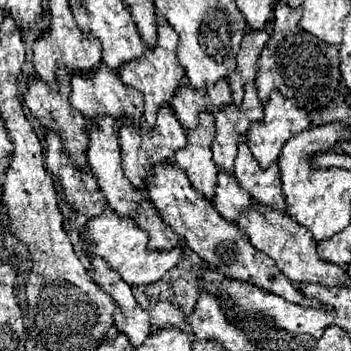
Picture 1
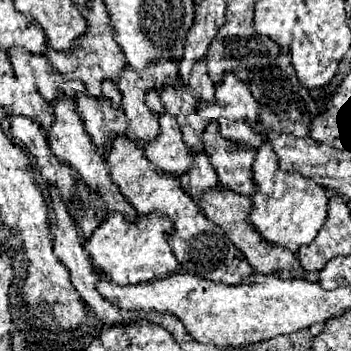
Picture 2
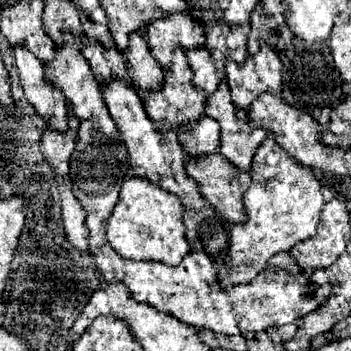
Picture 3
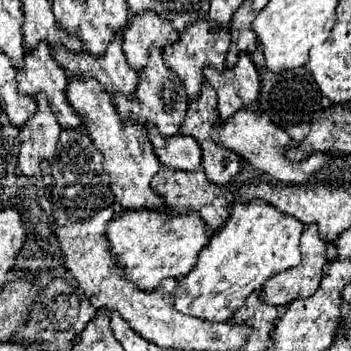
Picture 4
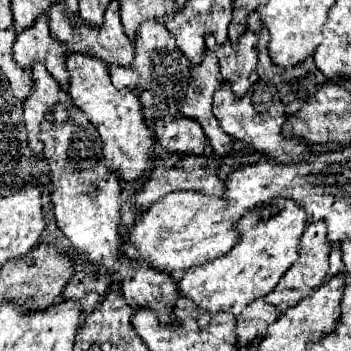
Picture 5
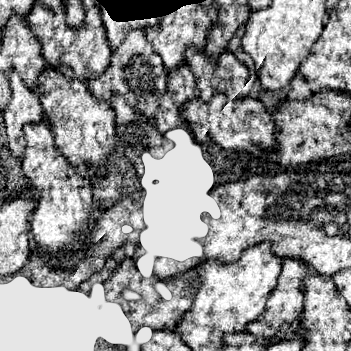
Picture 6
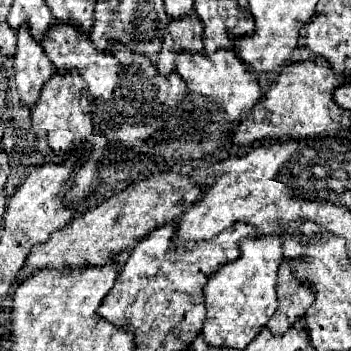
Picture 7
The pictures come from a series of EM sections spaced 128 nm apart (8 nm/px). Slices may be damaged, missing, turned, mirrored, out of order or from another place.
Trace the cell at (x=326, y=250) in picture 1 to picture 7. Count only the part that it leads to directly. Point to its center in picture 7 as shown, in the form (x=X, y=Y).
(x=294, y=299)

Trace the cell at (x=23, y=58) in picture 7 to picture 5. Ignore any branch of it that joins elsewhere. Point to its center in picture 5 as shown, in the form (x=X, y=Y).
(x=46, y=90)

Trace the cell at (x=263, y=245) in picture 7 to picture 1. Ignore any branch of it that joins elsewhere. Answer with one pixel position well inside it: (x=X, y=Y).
(x=320, y=199)

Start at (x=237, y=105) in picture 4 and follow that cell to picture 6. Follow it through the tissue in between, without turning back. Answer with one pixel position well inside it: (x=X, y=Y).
(x=228, y=76)

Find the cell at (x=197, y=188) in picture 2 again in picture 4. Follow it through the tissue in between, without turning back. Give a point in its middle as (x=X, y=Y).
(x=181, y=152)

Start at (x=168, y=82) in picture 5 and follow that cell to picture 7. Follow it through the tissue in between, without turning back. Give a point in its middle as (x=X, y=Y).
(x=140, y=19)

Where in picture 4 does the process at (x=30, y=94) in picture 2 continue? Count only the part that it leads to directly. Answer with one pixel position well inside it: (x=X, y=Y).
(x=3, y=28)

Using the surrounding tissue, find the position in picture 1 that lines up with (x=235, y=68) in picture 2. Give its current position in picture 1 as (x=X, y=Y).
(x=281, y=74)

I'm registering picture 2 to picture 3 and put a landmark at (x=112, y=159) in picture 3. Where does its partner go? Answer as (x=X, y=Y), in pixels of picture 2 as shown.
(x=105, y=192)

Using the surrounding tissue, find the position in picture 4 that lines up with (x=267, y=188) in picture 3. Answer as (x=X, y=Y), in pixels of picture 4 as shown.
(x=252, y=210)

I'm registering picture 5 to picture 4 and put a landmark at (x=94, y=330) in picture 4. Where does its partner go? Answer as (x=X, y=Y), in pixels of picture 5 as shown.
(x=106, y=322)

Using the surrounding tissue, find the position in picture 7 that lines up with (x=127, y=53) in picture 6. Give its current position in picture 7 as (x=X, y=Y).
(x=136, y=20)

